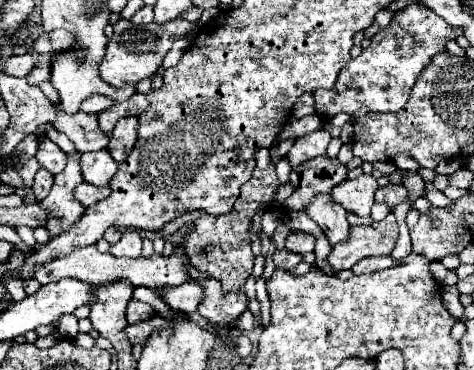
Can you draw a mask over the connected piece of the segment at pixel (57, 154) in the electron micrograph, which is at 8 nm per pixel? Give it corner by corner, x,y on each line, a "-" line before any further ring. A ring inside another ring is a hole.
39,134
39,148
37,148
35,158
39,160
41,166
45,166
53,174
59,174
67,164
65,152
47,134

